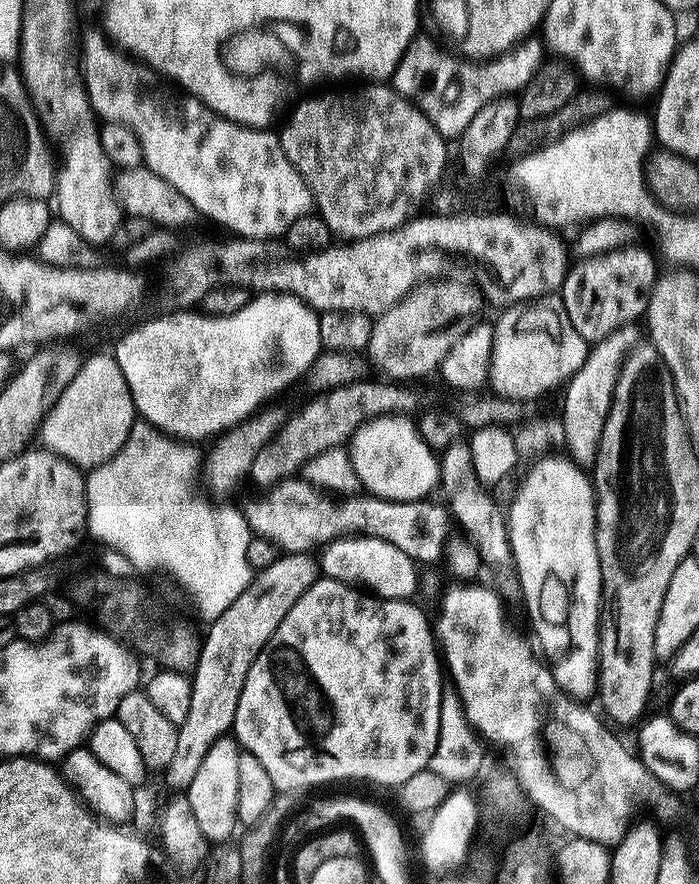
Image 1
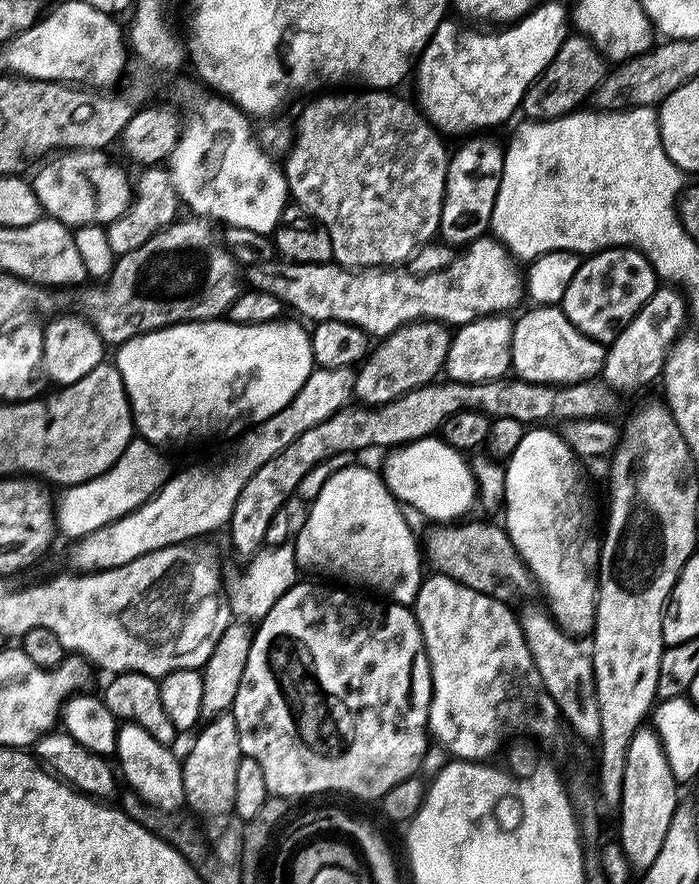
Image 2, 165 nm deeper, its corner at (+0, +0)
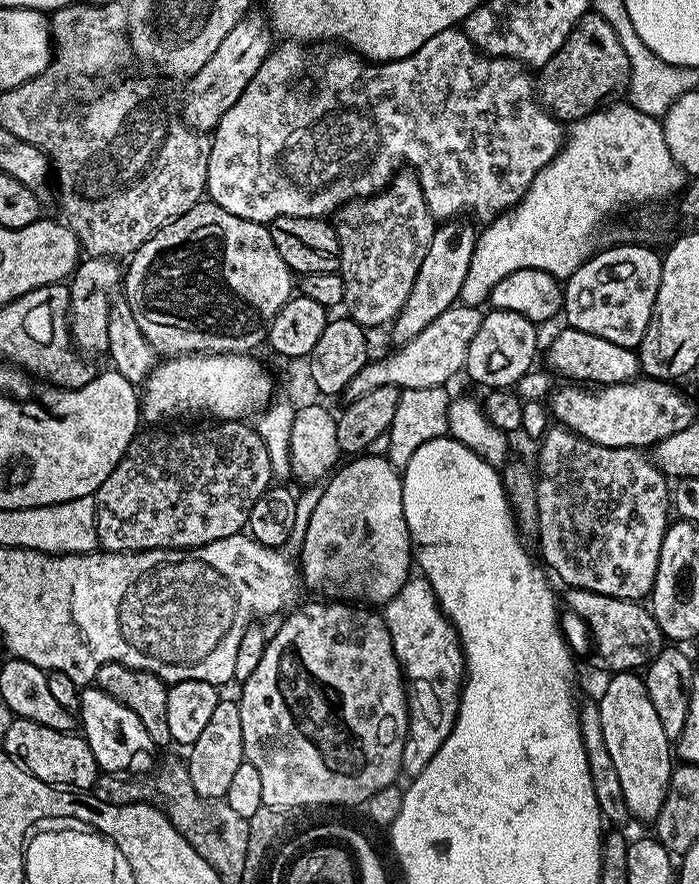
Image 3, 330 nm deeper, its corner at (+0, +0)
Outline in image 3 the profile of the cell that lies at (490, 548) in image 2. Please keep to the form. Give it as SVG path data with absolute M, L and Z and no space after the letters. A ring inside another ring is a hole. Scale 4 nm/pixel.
M571 588L565 591L569 608L588 626L598 645L598 652L590 658L592 667L615 674L643 667L662 651L666 638L661 634L651 609L633 600L610 598L609 595L594 594L593 591Z

